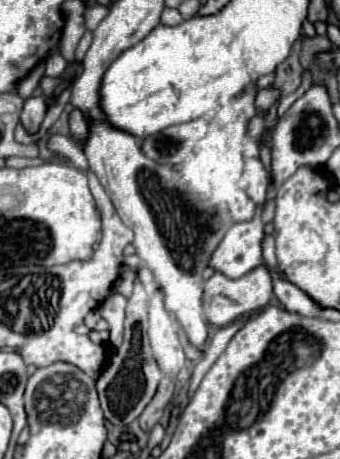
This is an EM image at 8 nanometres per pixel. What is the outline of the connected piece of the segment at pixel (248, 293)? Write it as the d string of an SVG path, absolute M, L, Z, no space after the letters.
M210 260L208 265L213 269L213 274L207 280L204 280L204 283L202 283L202 307L204 307L204 313L206 313L206 317L208 317L208 321L210 321L212 325L216 325L216 327L224 327L224 325L228 325L228 323L232 323L234 319L238 319L238 317L242 317L242 315L246 315L246 313L252 313L252 311L258 311L258 309L262 309L262 307L266 307L266 305L270 303L270 299L272 299L272 275L268 273L268 267L266 267L266 265L260 265L260 269L252 269L252 273L246 273L246 275L244 275L244 277L240 277L240 279L230 279L230 277L224 277L224 273L222 273L222 271L216 271L216 269L214 269L214 267L210 265Z

